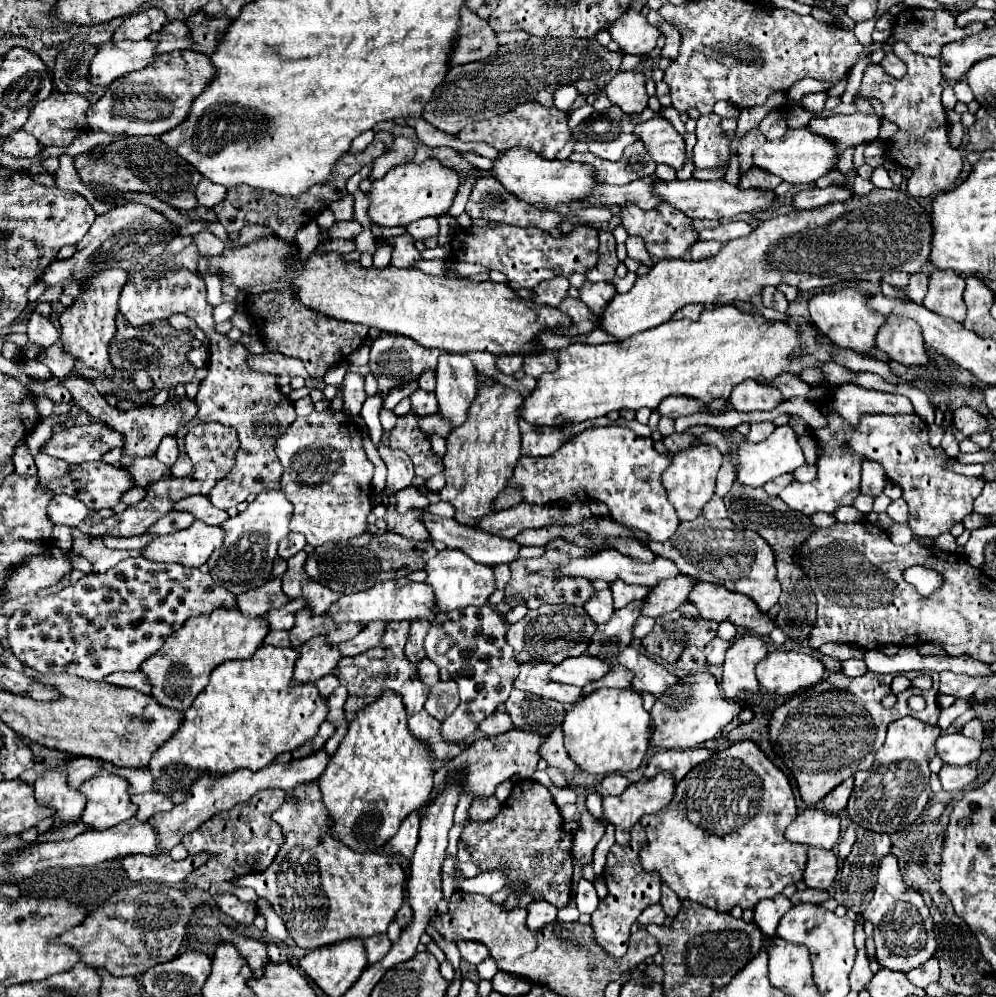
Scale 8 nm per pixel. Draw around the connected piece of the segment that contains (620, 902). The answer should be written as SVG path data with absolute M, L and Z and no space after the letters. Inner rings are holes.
M640 824L632 828L632 840L628 846L614 844L608 852L608 862L604 868L604 882L608 886L606 900L592 914L592 928L596 932L596 942L610 954L610 956L624 956L628 950L628 936L630 926L636 922L640 912L646 906L660 902L660 876L656 872L644 872L638 862L638 850L644 844L644 830Z

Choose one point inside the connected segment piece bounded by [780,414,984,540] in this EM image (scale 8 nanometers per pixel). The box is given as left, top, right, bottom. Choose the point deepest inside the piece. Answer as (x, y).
(937, 499)

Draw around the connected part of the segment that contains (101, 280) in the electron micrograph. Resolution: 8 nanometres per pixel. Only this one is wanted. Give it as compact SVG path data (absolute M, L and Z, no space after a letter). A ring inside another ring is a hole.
M112 268L108 272L98 274L96 278L82 282L82 296L60 314L60 340L62 340L62 348L66 354L70 354L72 358L84 362L86 366L94 368L100 376L104 378L122 378L134 384L136 392L146 392L154 386L152 378L144 372L144 370L136 370L136 372L126 372L126 370L116 370L110 362L110 354L108 354L108 346L112 336L116 334L116 324L114 324L114 316L118 312L118 298L120 292L124 288L128 280L128 274L124 270Z

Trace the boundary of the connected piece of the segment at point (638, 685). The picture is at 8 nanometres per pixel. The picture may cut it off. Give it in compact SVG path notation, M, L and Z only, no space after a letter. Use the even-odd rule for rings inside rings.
M628 646L620 656L616 658L622 666L630 668L634 672L634 688L636 692L652 692L656 698L662 698L668 688L672 688L680 678L670 674L664 666L656 664L654 660L642 656L636 648Z

